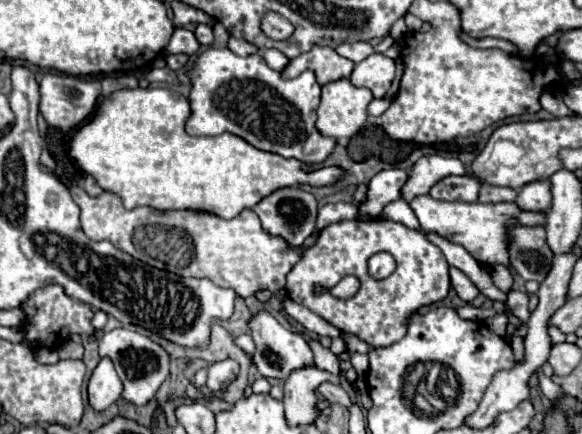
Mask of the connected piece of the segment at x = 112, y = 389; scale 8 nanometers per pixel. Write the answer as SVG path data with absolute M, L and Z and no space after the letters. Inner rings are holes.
M102 358L96 370L92 372L92 378L88 382L88 398L90 406L94 410L104 410L112 402L116 402L122 394L122 380L118 378L114 364L110 358Z

